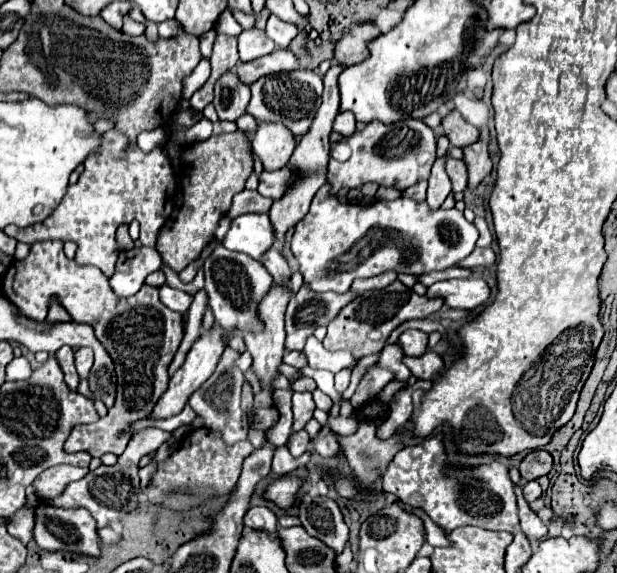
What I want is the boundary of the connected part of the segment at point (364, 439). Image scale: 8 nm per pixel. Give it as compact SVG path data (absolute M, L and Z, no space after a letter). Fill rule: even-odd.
M360 422L360 428L352 436L336 434L336 440L344 448L348 466L364 490L372 490L376 480L384 474L394 454L404 448L404 432L394 432L388 440L376 438L376 426Z

